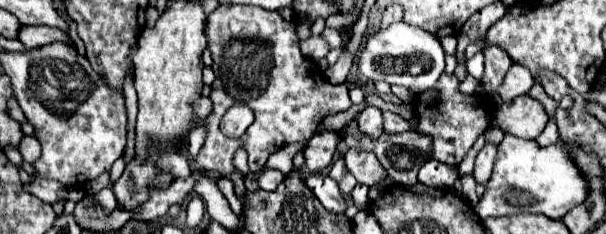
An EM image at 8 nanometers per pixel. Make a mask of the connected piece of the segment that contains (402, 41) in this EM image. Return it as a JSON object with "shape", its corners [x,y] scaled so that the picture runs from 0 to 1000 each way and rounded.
{"shape":[[[649,94],[635,128],[606,154],[602,197],[592,222],[589,291],[606,342],[635,342],[642,359],[672,368],[685,402],[695,402],[715,376],[728,308],[734,299],[734,222],[721,154],[715,154],[711,137],[668,94]]]}

